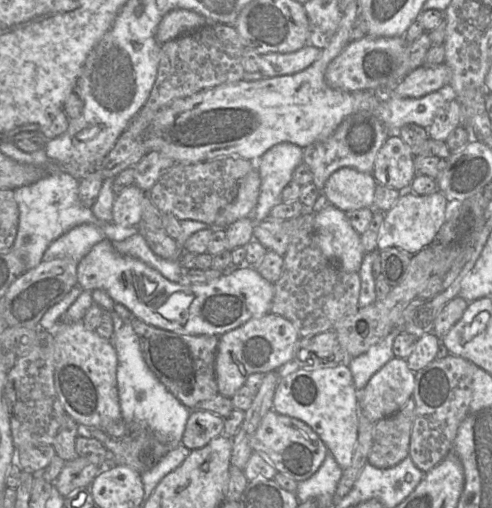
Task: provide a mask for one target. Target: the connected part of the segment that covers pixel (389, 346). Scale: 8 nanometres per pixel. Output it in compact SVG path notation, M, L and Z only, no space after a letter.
M394 328L381 342L371 346L365 353L350 359L347 363L341 363L346 364L349 367L358 392L359 390L363 390L371 377L394 357L393 343L400 333L401 331L398 328Z

